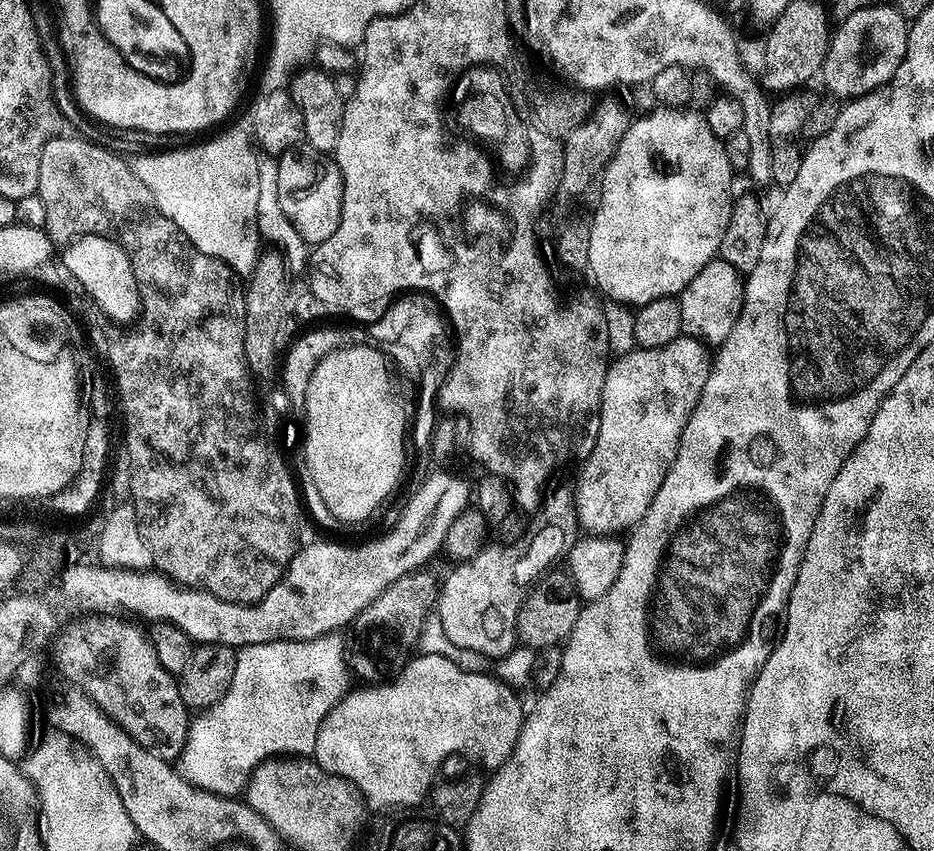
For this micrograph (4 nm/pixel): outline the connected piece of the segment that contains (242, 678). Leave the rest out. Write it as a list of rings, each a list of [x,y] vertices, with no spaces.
[[[329,634],[319,636],[313,640],[278,640],[271,641],[269,644],[246,645],[237,651],[234,678],[228,687],[228,695],[223,696],[214,707],[207,709],[207,711],[201,715],[204,716],[201,720],[193,719],[191,721],[188,730],[188,741],[178,761],[178,771],[180,775],[196,785],[196,787],[204,788],[207,792],[213,792],[215,796],[230,796],[236,798],[245,791],[246,781],[251,777],[256,767],[264,763],[264,761],[273,758],[311,757],[316,750],[318,730],[322,726],[326,714],[330,714],[330,710],[334,710],[336,703],[344,699],[346,695],[346,689],[344,689],[344,687],[347,686],[348,680],[350,681],[350,673],[344,663],[344,642],[339,635]]]

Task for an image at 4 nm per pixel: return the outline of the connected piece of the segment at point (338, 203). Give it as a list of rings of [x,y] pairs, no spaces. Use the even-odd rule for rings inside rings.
[[[297,146],[278,157],[278,206],[282,208],[305,245],[326,242],[340,225],[344,183],[335,159],[315,148]]]

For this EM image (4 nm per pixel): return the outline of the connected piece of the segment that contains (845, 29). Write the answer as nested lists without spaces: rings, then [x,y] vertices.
[[[882,2],[866,10],[854,10],[850,18],[839,21],[840,29],[831,33],[824,59],[822,81],[833,97],[847,102],[870,94],[892,77],[906,54],[909,21],[891,3]]]

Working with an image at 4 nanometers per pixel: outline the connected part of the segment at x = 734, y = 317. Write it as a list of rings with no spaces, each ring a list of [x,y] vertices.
[[[721,258],[702,266],[702,270],[690,278],[678,297],[682,310],[683,335],[692,336],[706,346],[724,344],[726,338],[730,338],[730,330],[734,330],[734,322],[738,322],[738,314],[742,310],[744,281],[745,277]]]

